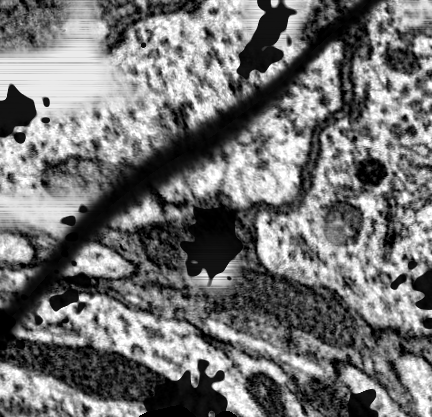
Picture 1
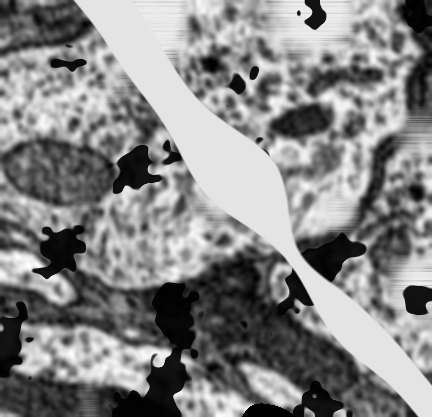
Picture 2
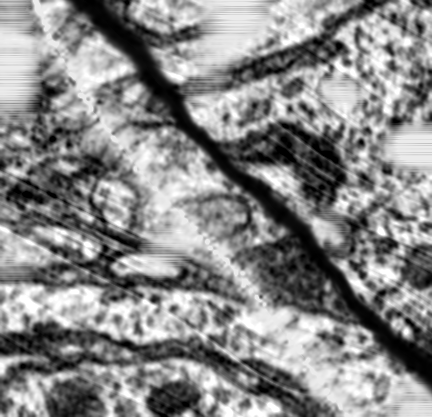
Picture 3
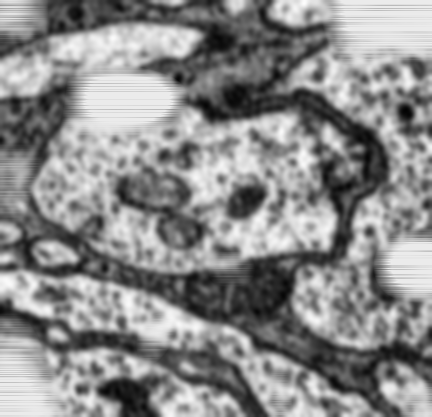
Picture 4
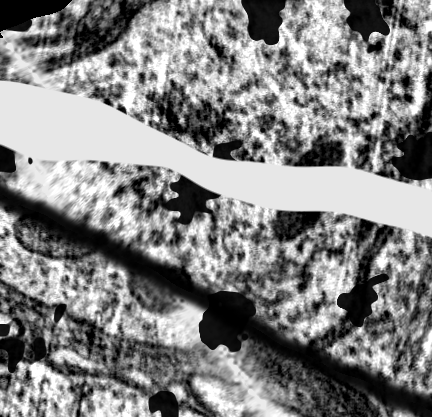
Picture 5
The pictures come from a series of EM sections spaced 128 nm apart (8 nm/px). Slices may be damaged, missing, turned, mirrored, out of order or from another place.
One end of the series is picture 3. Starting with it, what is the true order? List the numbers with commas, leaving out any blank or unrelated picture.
3, 4, 1, 2, 5

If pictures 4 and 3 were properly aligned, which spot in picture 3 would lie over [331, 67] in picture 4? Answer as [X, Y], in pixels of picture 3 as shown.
[336, 74]

